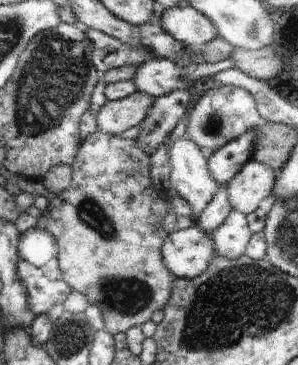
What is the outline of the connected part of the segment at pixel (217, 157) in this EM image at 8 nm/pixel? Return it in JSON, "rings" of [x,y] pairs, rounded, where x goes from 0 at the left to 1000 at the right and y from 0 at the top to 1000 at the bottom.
{"rings":[[[839,351],[785,384],[728,405],[695,436],[698,482],[725,507],[752,512],[812,455],[839,441],[846,395],[859,384],[859,351]]]}

